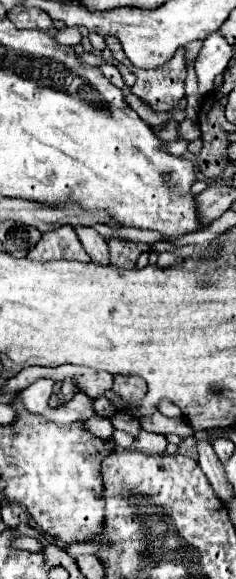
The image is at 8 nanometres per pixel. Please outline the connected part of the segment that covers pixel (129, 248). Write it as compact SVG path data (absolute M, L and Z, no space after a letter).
M107 240L111 264L117 268L135 268L137 256L149 250L149 244L135 244L127 240Z

